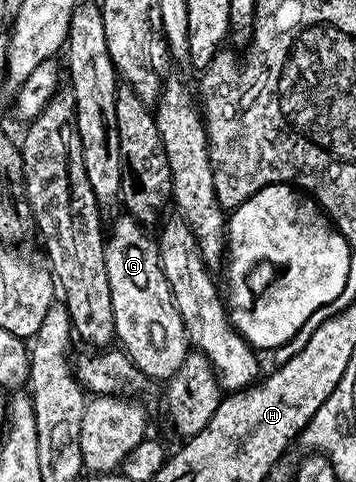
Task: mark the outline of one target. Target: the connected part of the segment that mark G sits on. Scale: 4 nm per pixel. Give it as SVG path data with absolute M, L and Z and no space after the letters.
M123 213L106 232L104 242L104 260L107 263L109 289L112 293L113 317L115 318L115 334L123 338L122 346L139 370L147 372L150 379L158 380L159 359L166 355L183 357L189 351L187 330L181 321L181 313L177 313L177 305L173 301L173 293L169 289L169 281L165 281L165 273L159 264L159 244L154 238L147 236L148 228Z

